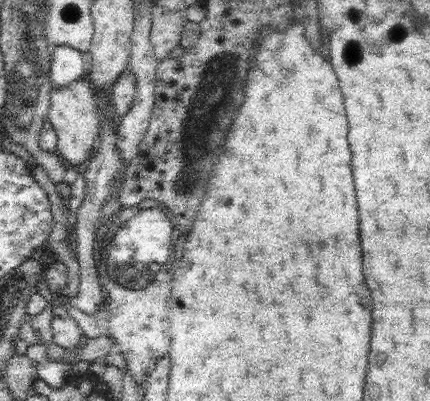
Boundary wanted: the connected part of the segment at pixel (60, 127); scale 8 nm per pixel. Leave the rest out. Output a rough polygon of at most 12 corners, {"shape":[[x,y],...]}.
{"shape":[[86,77],[52,88],[58,154],[82,169],[100,132]]}

